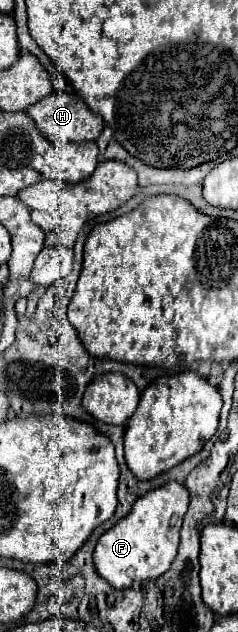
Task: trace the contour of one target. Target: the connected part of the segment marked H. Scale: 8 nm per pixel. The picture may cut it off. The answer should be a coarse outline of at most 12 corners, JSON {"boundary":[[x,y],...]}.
{"boundary":[[52,92],[26,112],[52,144],[96,140],[102,116]]}

